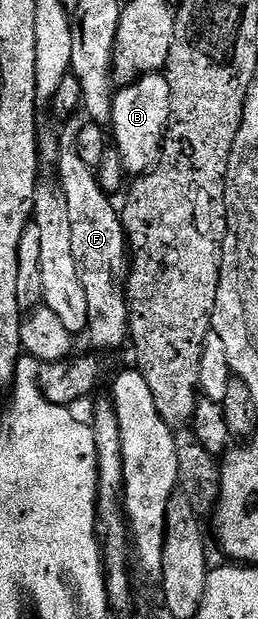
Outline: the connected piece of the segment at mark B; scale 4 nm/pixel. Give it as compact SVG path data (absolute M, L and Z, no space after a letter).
M163 73L143 75L133 83L120 86L114 97L109 124L114 150L115 147L119 150L119 159L131 177L142 177L159 162L159 152L163 150L163 137L171 116L169 81Z

